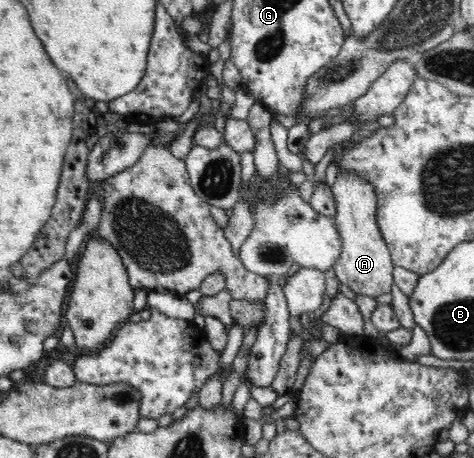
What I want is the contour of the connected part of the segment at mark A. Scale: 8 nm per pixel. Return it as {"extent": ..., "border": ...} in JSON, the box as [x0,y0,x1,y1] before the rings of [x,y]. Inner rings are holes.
{"extent":[331,168,395,298],"border":[[[340,168],[331,190],[337,204],[337,214],[332,218],[342,238],[342,251],[334,263],[334,273],[341,283],[360,295],[373,298],[382,293],[390,293],[395,263],[377,224],[377,199],[372,185],[367,179]]]}

